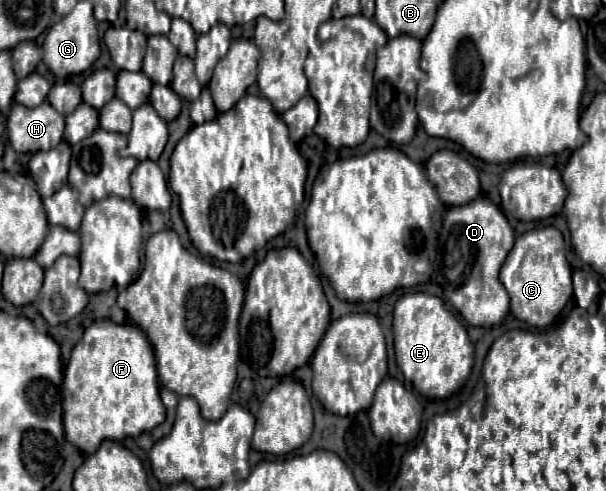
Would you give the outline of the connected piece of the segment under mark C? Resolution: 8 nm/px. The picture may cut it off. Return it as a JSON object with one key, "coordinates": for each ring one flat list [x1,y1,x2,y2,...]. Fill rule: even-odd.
{"coordinates":[[556,227,534,229,520,235,500,271,500,281,510,295,510,311,532,327,548,327,572,297,572,269,564,255,564,239]]}

